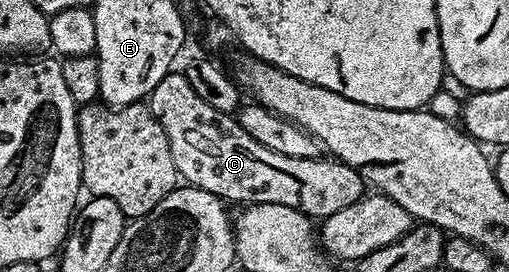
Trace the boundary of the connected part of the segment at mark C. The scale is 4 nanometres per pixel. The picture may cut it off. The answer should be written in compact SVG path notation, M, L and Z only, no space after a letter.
M171 70L150 91L148 107L150 113L162 123L162 129L168 138L168 146L172 150L172 162L176 166L179 177L187 185L216 194L223 202L235 200L238 206L283 204L292 206L292 210L300 210L308 217L325 218L336 214L336 210L344 210L344 206L352 206L352 202L361 200L364 195L364 181L359 169L342 164L333 158L325 158L326 160L288 158L288 154L276 154L276 150L268 150L268 146L260 146L256 138L248 138L248 134L233 115L226 115L220 110L213 109L198 97L189 85L188 78L183 76L181 71Z

